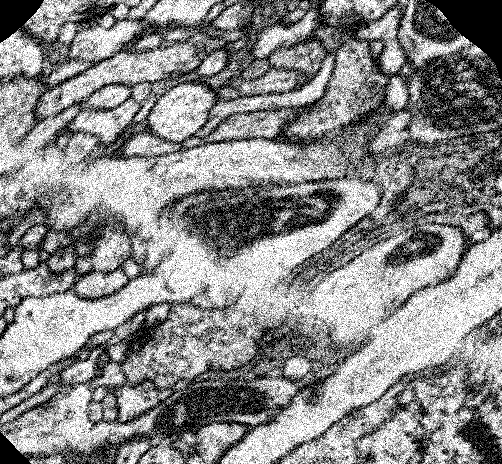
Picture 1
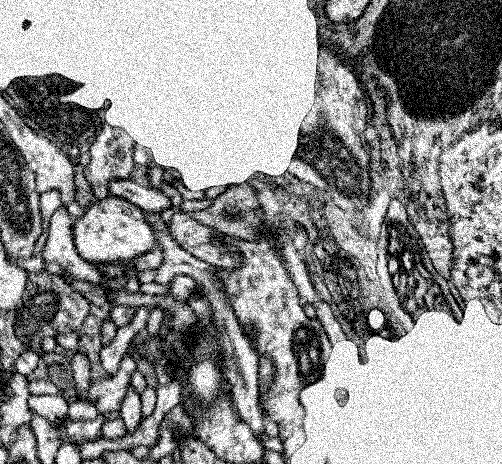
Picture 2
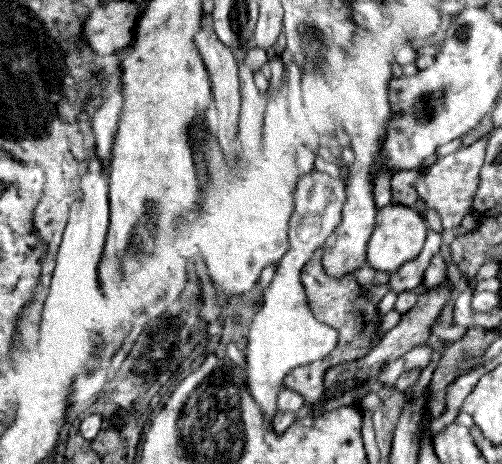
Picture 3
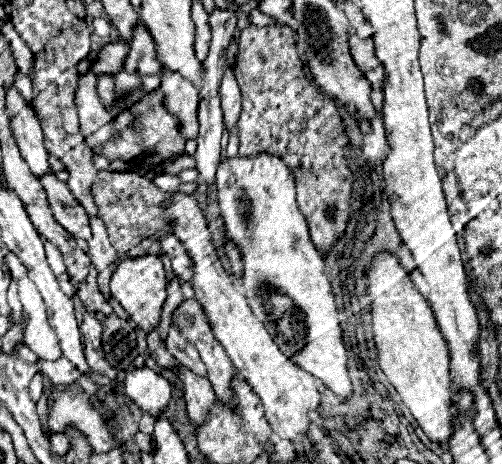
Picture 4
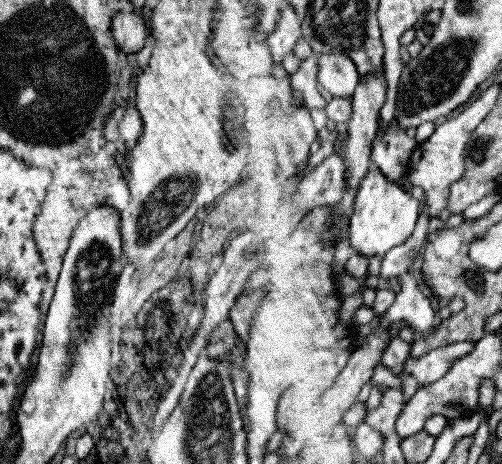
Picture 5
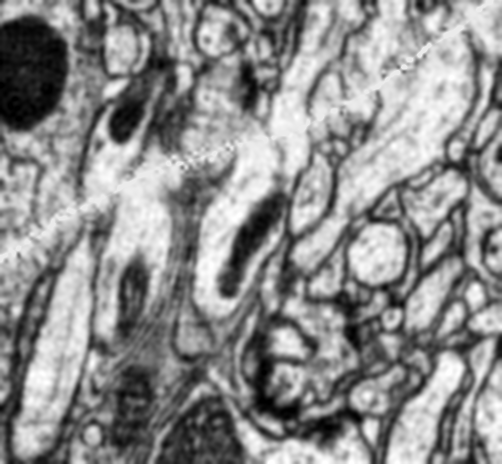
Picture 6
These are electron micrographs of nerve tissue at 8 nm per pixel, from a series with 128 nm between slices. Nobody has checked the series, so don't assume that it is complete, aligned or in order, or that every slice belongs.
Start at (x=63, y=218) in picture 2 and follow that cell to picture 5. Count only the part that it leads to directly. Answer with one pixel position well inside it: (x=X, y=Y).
(x=396, y=263)

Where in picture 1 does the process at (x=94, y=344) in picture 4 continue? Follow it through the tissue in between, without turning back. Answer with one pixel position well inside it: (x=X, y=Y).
(x=234, y=17)

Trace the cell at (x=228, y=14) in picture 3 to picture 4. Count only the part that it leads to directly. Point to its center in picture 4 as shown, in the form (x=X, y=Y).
(x=277, y=3)

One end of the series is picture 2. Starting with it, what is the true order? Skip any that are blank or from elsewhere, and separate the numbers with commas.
2, 5, 3, 6, 1, 4

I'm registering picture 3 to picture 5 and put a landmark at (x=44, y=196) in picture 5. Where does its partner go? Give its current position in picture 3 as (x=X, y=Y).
(x=36, y=196)

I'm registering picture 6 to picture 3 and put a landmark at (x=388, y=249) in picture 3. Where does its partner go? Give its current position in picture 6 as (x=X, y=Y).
(x=376, y=251)

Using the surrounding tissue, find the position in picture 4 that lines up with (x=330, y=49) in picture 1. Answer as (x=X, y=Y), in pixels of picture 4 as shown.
(x=191, y=414)

